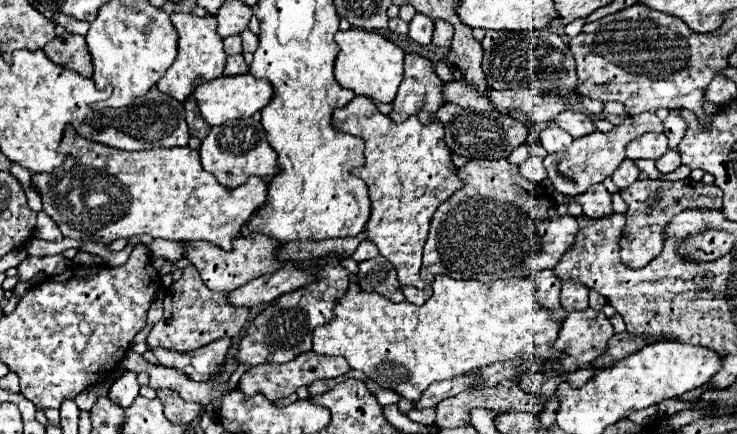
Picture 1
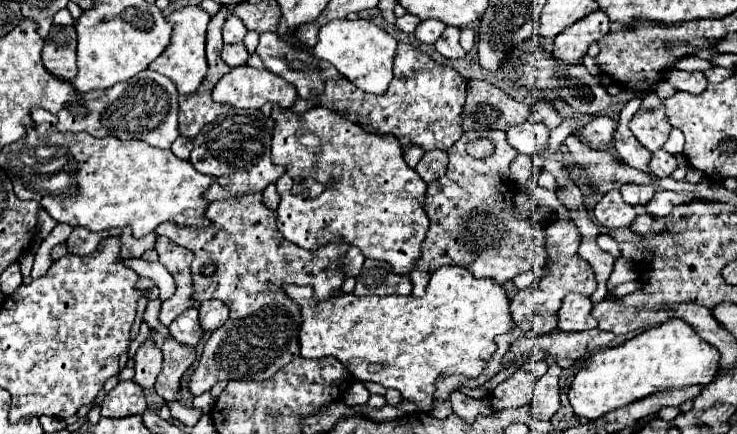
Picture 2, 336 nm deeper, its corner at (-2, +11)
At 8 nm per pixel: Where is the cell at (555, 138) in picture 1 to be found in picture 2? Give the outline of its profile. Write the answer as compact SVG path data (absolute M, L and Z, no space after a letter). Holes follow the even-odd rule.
M529 121L515 125L507 131L507 143L513 145L519 153L527 153L527 155L535 155L543 147L547 147L547 137L549 137L549 129L545 125L529 123Z

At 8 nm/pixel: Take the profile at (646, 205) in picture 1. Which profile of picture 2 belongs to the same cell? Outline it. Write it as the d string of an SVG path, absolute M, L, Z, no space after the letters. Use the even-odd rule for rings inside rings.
M623 185L621 195L629 205L645 205L653 197L653 185Z

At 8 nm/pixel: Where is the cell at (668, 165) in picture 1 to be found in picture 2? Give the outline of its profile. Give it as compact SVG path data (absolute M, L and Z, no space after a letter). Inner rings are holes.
M665 149L653 151L649 161L649 173L653 177L671 177L671 173L677 169L677 159L669 155Z

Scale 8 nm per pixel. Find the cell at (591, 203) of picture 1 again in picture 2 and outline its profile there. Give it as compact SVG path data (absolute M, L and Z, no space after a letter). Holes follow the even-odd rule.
M619 189L609 191L595 207L597 223L609 231L629 227L635 221L635 217L635 209L621 199Z

